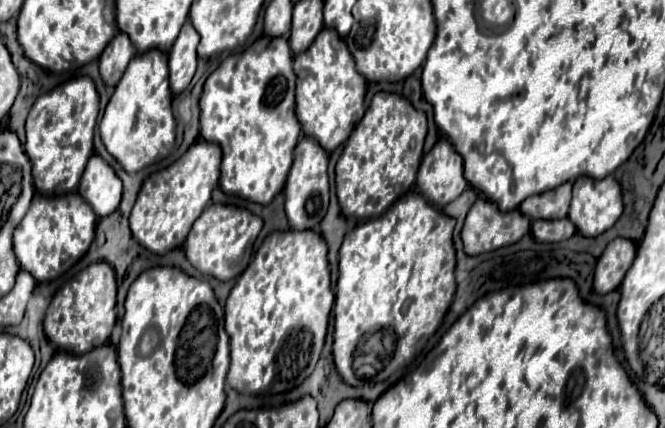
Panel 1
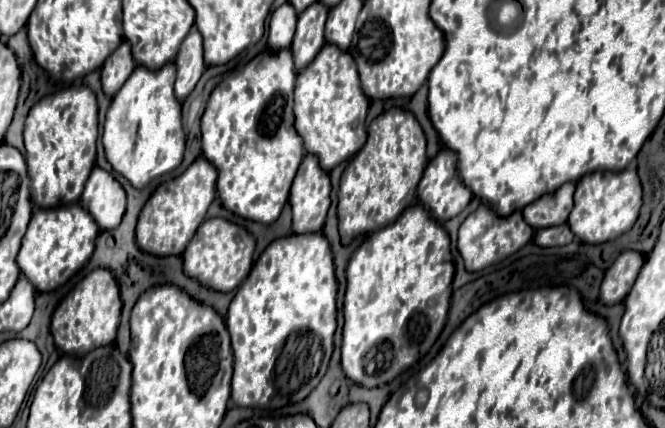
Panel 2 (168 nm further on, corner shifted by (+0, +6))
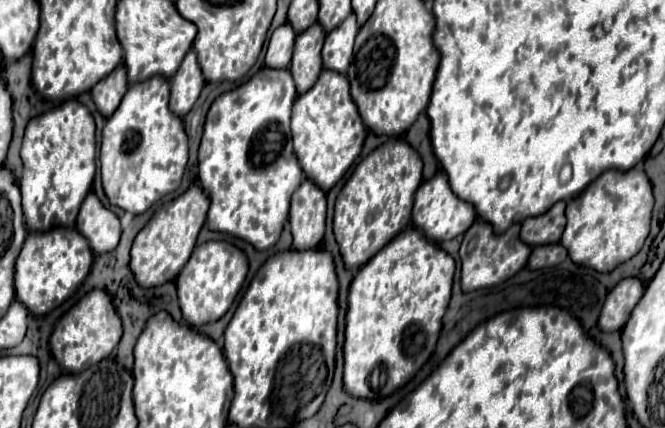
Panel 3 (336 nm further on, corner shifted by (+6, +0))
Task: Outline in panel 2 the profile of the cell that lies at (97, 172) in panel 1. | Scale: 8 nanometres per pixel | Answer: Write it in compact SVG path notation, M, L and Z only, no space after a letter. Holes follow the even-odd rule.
M96 166L86 182L80 204L94 216L100 230L114 230L126 212L126 192L110 172Z

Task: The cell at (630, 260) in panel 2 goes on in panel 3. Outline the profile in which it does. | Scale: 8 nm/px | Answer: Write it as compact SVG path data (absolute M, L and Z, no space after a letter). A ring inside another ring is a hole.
M628 276L624 280L620 280L606 296L600 318L598 318L598 326L604 332L612 332L612 330L620 330L624 326L624 322L628 320L628 314L632 312L632 306L636 306L636 302L640 300L640 294L644 292L644 284L640 278L636 276Z

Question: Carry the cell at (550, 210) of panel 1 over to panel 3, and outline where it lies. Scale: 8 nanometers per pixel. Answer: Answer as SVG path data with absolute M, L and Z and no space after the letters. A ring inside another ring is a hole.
M560 200L548 212L544 212L540 216L526 218L522 222L520 238L524 242L528 242L528 246L560 242L560 236L562 236L562 230L564 230L564 222L566 222L564 206L566 206L566 202Z

